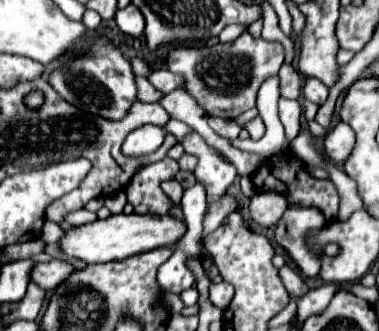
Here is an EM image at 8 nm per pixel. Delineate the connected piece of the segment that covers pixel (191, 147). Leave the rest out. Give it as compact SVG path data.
M197 132L187 134L187 138L181 142L185 152L195 154L199 158L199 164L195 168L195 178L203 180L207 186L207 198L209 202L219 200L219 196L225 194L229 188L229 182L237 178L237 170L231 162L225 162L215 148L211 148Z

